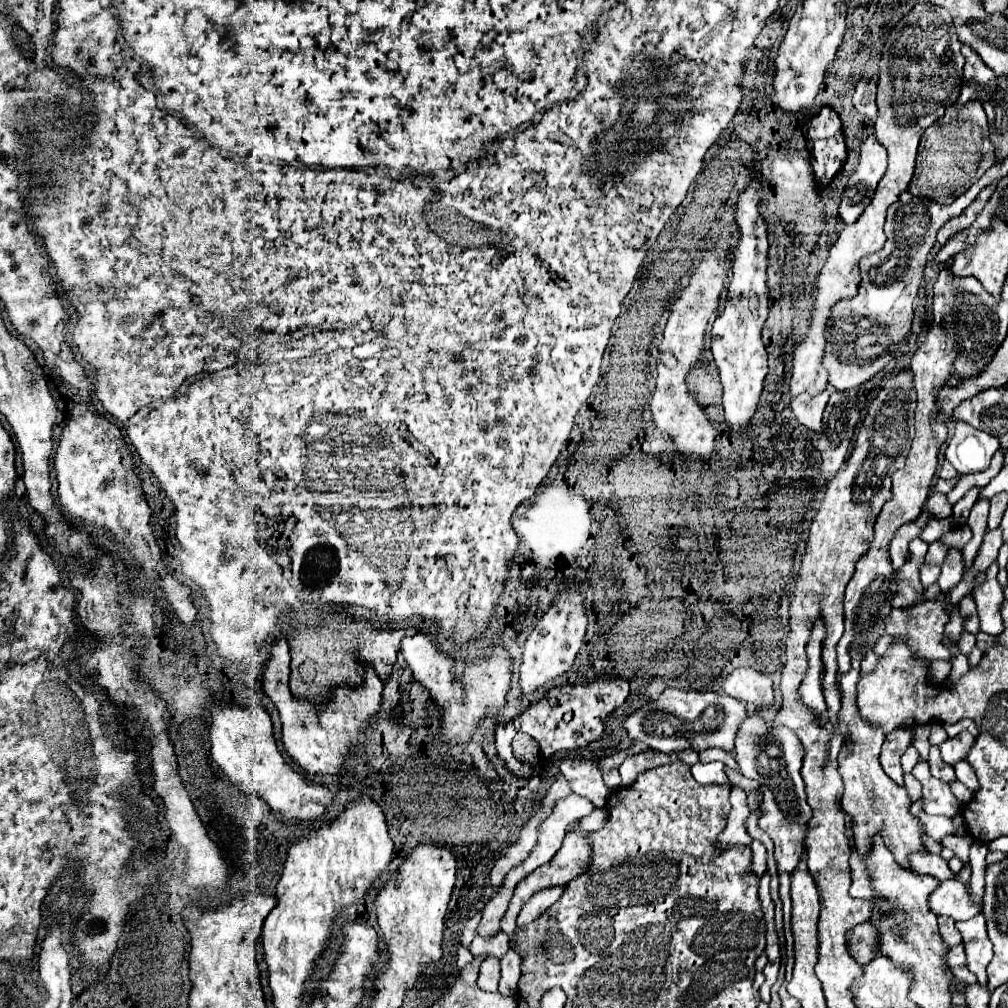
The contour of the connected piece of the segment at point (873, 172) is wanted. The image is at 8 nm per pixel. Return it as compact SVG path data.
M868 136L860 150L860 164L850 176L848 186L844 188L842 194L842 202L838 206L838 216L846 224L854 224L858 216L864 212L864 208L870 204L884 172L886 172L886 150L874 136Z

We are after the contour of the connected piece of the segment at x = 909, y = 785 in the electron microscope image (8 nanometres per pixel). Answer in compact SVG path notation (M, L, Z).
M904 774L904 786L906 786L906 790L908 790L908 798L912 800L912 802L916 802L916 800L920 800L920 782L912 776L912 774Z

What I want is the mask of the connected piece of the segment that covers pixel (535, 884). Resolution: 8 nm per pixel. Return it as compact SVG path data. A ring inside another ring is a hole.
M596 808L590 815L580 820L578 830L566 834L558 854L552 858L550 864L544 864L544 866L536 868L530 876L526 876L522 882L518 882L518 886L514 890L514 896L512 896L510 904L508 904L508 910L506 910L504 918L502 918L502 932L506 932L510 938L514 938L514 928L516 928L518 912L520 912L520 908L524 906L524 902L534 892L538 892L542 888L552 888L552 886L566 886L576 874L582 874L582 870L586 870L586 866L590 862L590 852L592 849L589 847L588 840L586 840L586 834L598 830L600 826L604 826L604 822L606 822L606 812L602 808Z

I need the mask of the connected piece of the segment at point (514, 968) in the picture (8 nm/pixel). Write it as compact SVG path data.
M508 950L508 954L502 958L502 978L500 978L500 992L504 996L516 994L516 984L520 980L520 964L522 958L514 954L514 950Z

